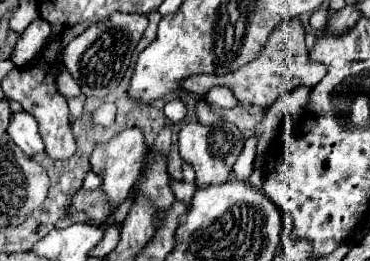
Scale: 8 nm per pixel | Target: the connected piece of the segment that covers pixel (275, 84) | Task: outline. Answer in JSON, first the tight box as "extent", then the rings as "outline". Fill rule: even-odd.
{"extent":[183,17,325,109],"outline":[[[293,17],[293,19],[287,19],[287,21],[279,23],[279,27],[275,27],[275,31],[271,31],[265,47],[259,51],[259,55],[251,63],[247,63],[247,65],[239,67],[237,71],[227,73],[227,75],[195,75],[195,77],[187,79],[187,83],[183,83],[183,89],[205,97],[211,87],[225,85],[235,93],[239,103],[259,105],[259,107],[267,109],[281,95],[293,91],[299,85],[315,87],[315,83],[323,75],[325,75],[325,67],[319,65],[319,63],[311,63],[307,59],[303,25],[301,25],[301,21],[297,17]]]}

